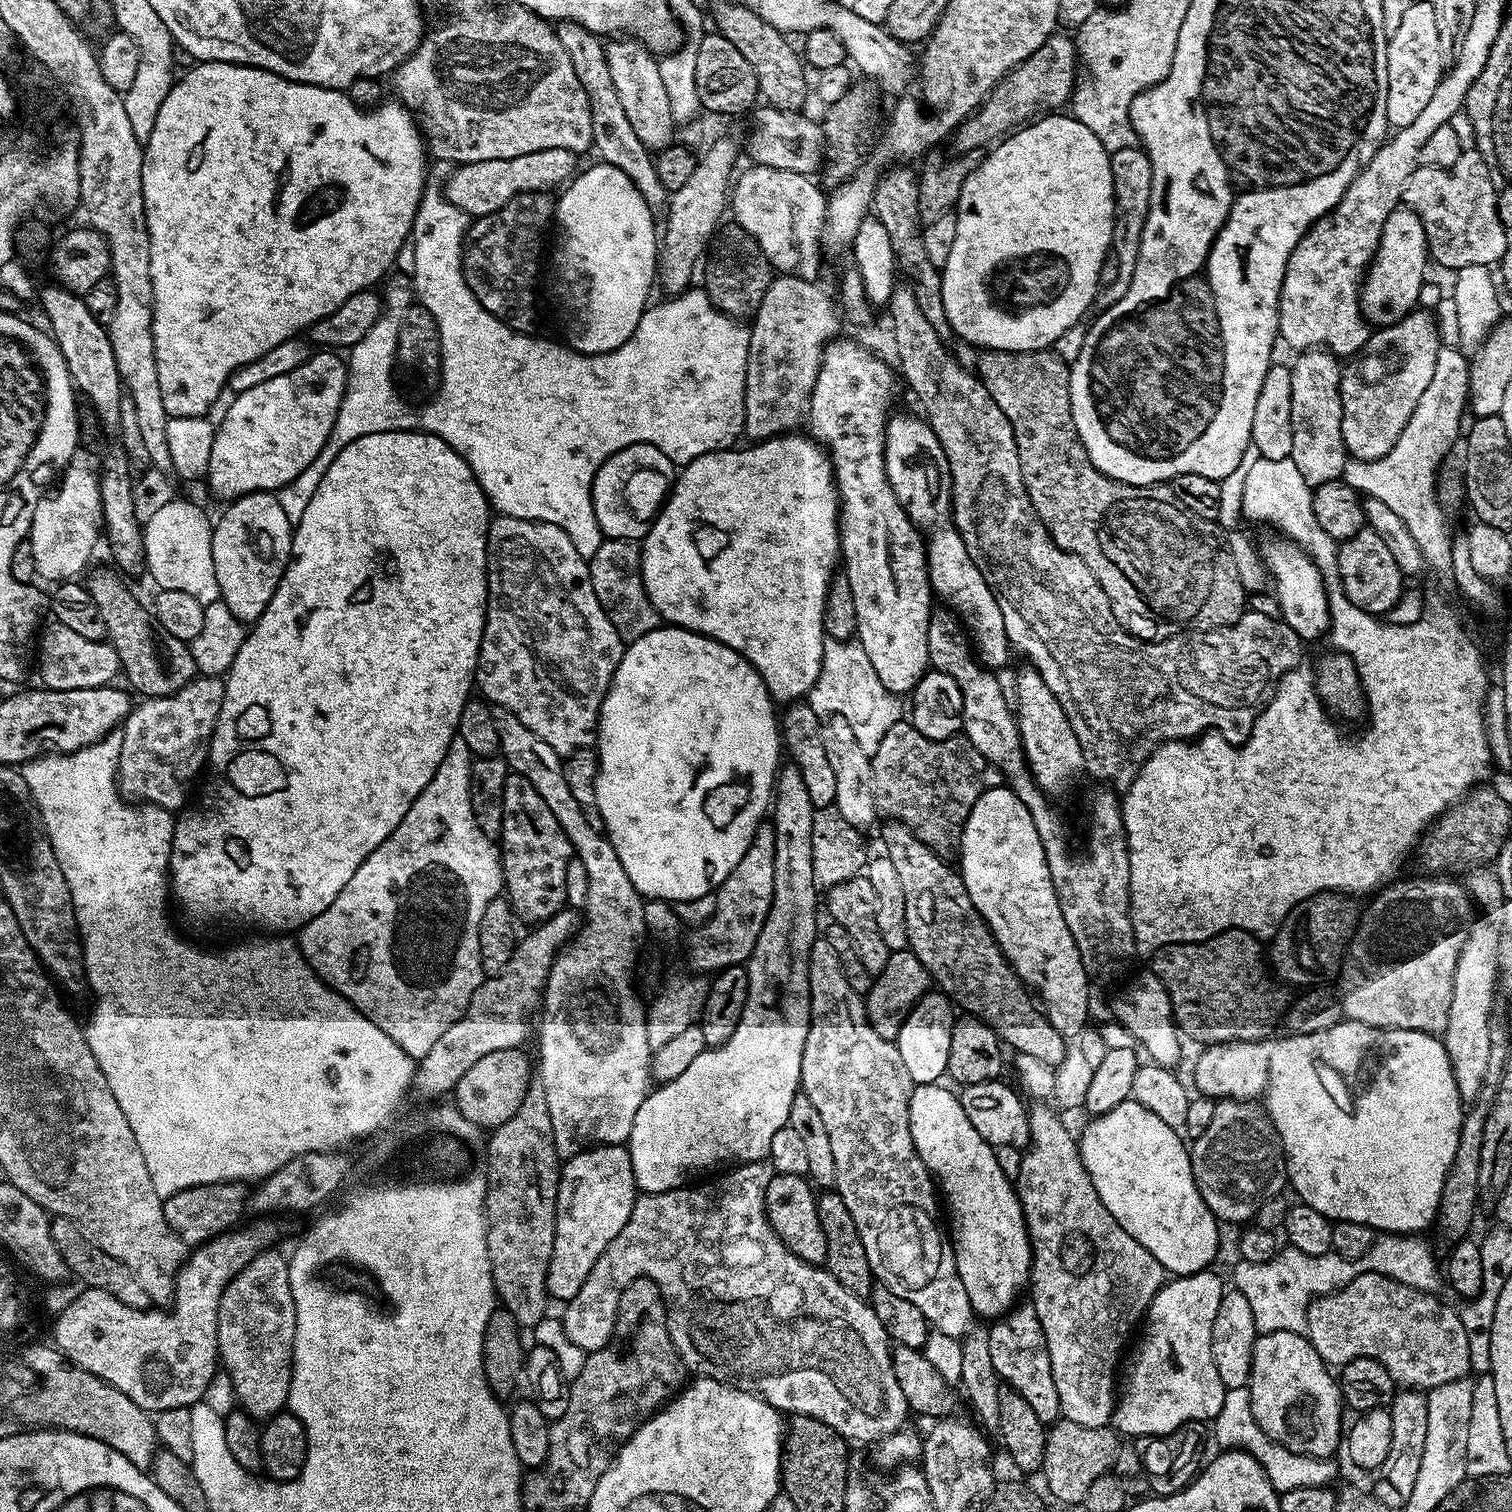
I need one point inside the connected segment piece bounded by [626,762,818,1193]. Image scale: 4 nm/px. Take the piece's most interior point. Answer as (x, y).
(725, 1108)

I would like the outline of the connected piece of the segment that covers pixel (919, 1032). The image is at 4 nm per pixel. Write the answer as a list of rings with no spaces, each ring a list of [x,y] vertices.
[[[929,990],[912,1007],[902,1030],[898,1030],[894,1041],[898,1054],[902,1054],[902,1063],[906,1065],[906,1074],[910,1074],[913,1085],[934,1084],[948,1071],[950,1062],[950,1034],[954,1019],[953,1001],[939,990]]]

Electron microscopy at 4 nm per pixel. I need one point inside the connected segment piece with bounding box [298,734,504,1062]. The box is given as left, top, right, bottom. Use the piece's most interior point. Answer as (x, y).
(400, 943)

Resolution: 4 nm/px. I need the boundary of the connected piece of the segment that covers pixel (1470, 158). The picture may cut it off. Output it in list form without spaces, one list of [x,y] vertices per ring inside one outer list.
[[[1461,151],[1458,162],[1449,168],[1417,166],[1406,178],[1403,203],[1422,218],[1428,254],[1444,268],[1499,265],[1506,250],[1506,230],[1496,205],[1498,184],[1493,169],[1486,166],[1479,152]]]

